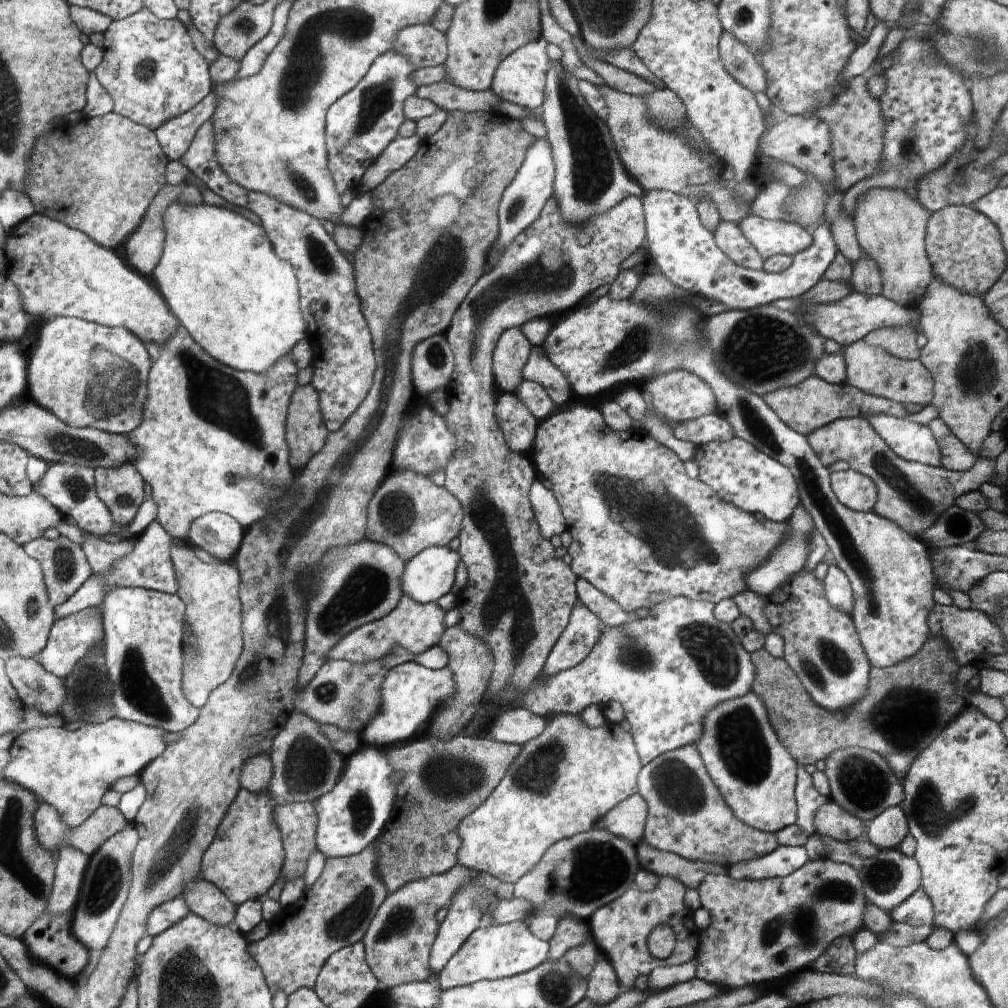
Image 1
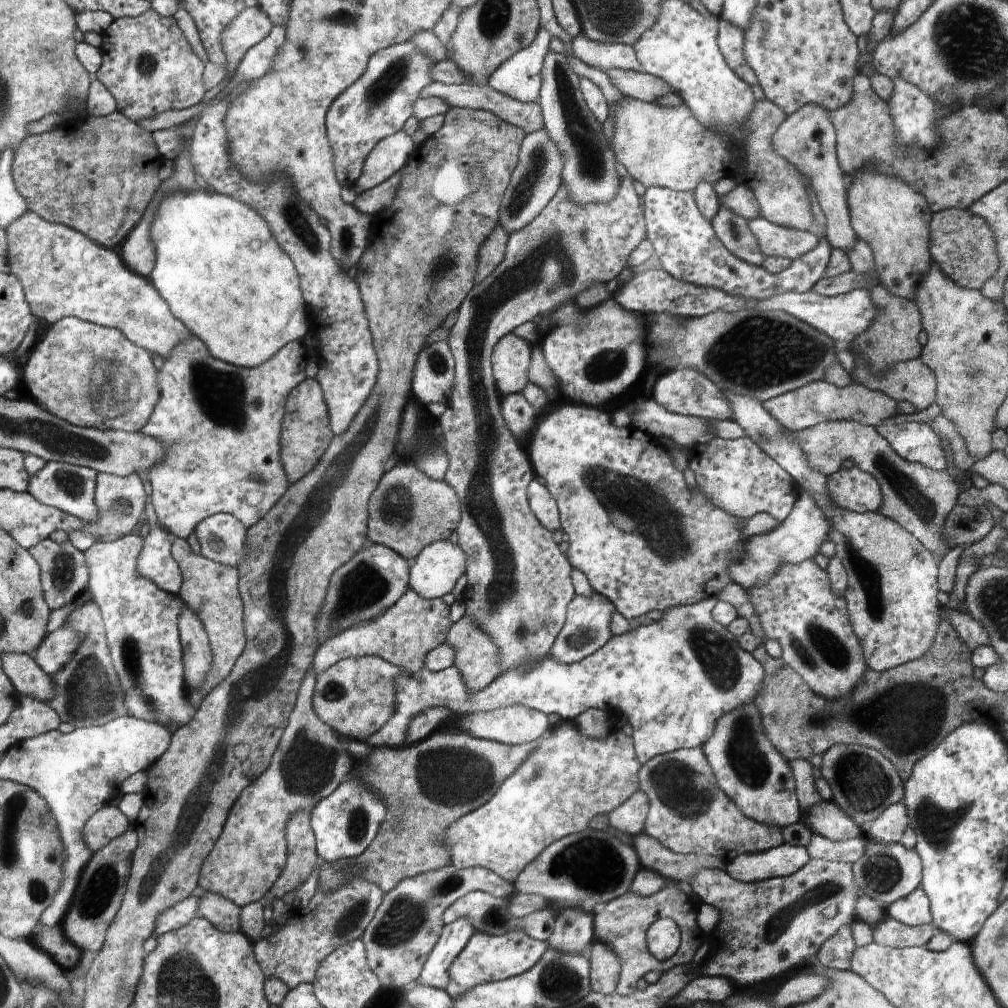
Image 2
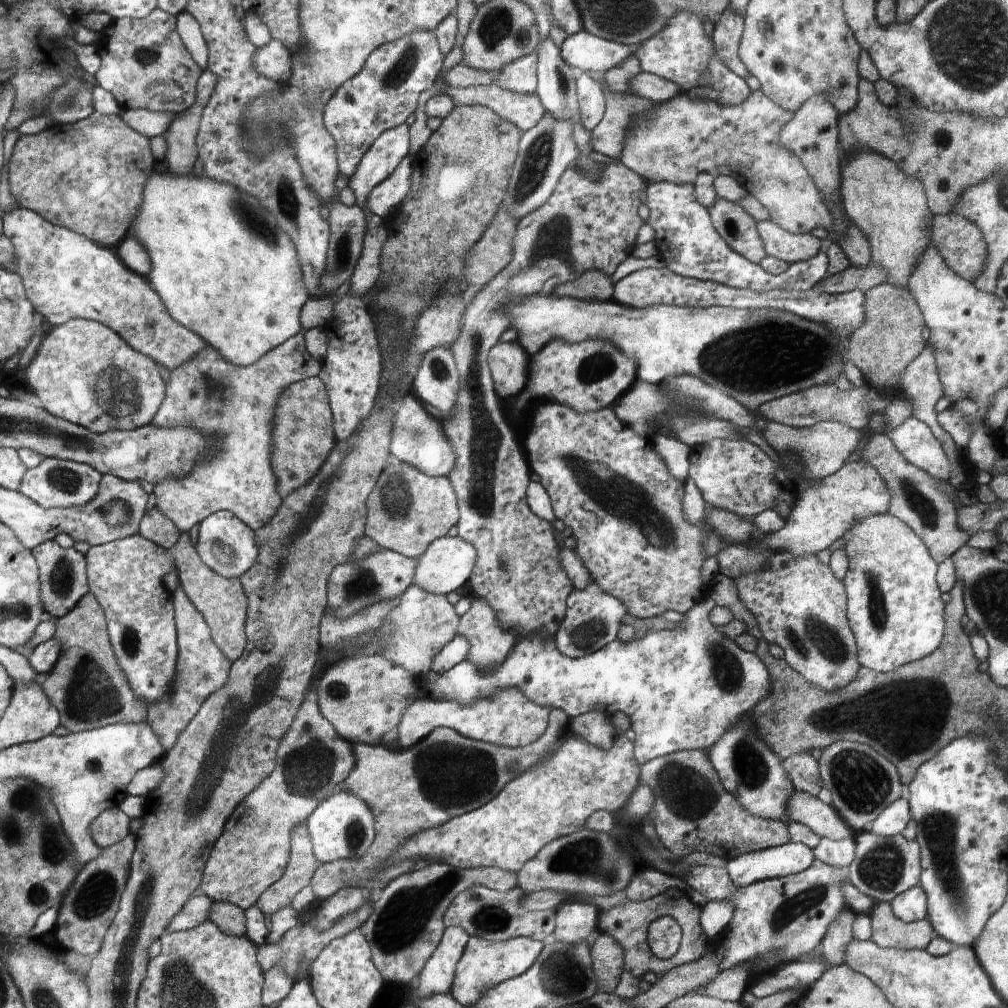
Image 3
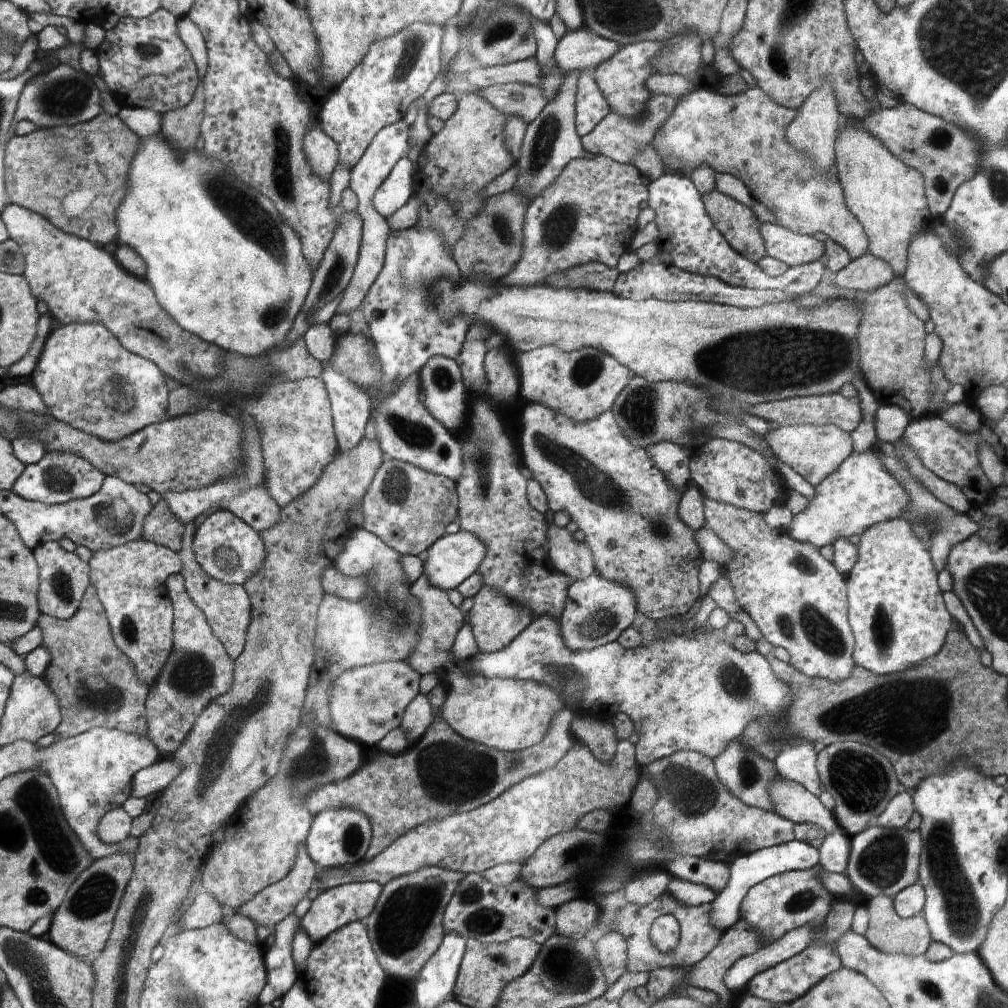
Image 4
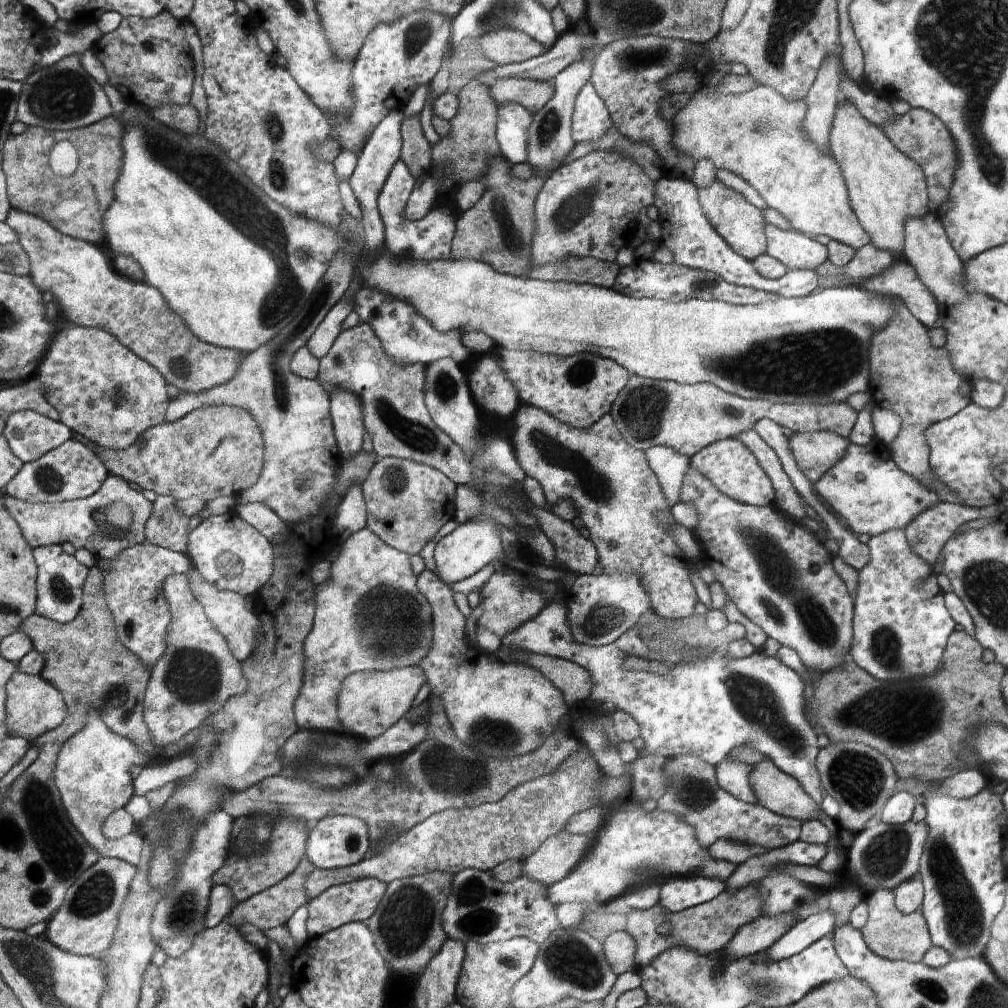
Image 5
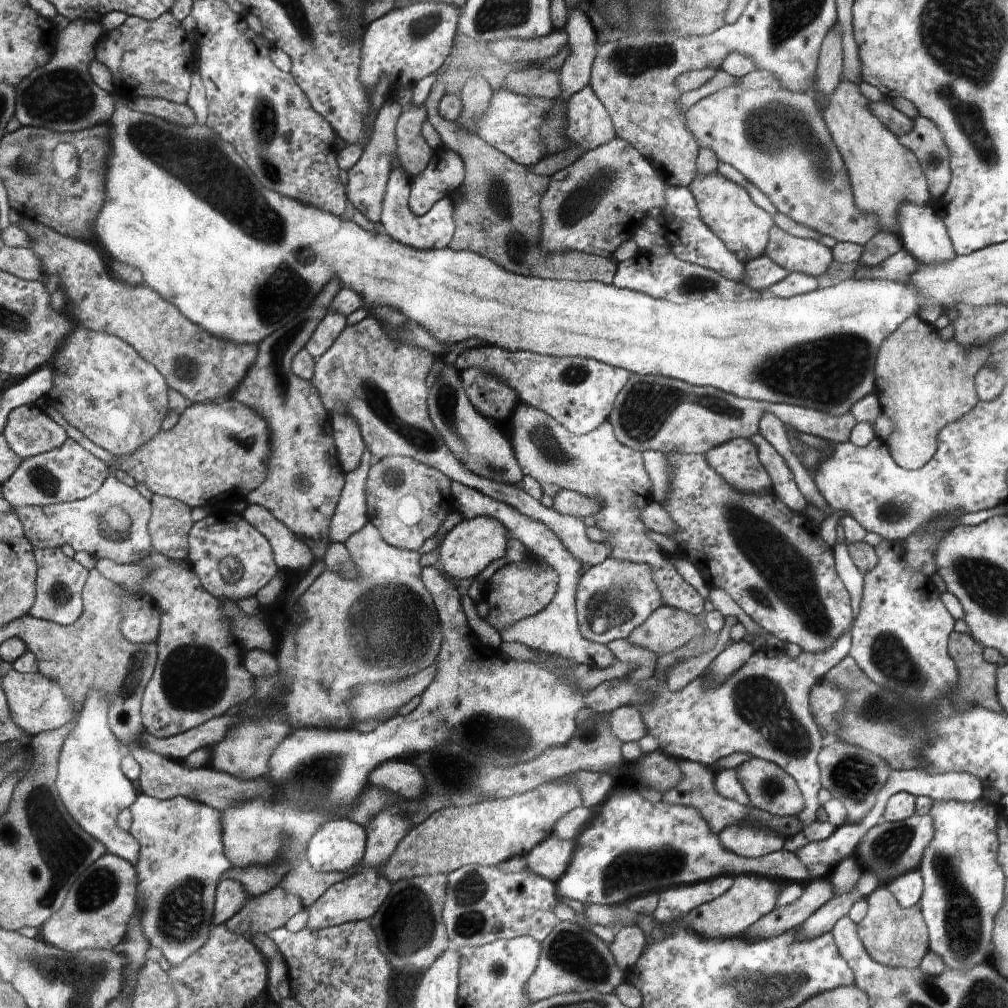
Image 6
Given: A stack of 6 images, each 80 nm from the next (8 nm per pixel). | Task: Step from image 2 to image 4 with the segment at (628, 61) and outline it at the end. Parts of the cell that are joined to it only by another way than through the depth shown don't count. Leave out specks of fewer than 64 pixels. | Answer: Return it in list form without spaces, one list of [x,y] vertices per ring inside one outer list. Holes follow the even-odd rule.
[[[583,27],[568,32],[560,40],[554,54],[556,68],[562,72],[588,71],[591,73],[608,58],[618,54],[622,46],[618,42],[601,38]]]

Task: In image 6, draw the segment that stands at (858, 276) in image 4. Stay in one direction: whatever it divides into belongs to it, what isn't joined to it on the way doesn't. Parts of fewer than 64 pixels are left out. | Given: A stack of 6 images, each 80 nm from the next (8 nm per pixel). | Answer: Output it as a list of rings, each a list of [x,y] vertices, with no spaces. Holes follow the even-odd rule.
[[[878,232],[869,242],[863,246],[859,263],[862,266],[880,266],[890,256],[903,249],[900,235],[890,234],[890,232]]]

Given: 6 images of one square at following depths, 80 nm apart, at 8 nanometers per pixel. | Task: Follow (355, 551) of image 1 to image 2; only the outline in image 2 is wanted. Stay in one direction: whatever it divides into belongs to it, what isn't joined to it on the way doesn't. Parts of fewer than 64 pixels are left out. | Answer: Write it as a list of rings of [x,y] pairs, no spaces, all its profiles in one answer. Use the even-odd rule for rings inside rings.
[[[368,540],[349,562],[331,576],[324,606],[316,622],[318,644],[324,644],[328,638],[355,625],[374,620],[396,605],[409,591],[410,564],[411,561],[402,558],[389,547]],[[310,666],[273,761],[237,799],[224,832],[201,867],[199,889],[214,892],[238,907],[261,900],[272,906],[270,899],[282,899],[308,879],[321,860],[310,825],[312,808],[353,773],[356,761],[333,728],[314,714],[316,678],[316,668]]]

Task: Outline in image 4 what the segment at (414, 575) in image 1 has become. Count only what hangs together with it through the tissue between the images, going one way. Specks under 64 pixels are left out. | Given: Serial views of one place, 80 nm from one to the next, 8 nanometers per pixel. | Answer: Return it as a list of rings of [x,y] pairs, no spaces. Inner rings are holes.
[[[460,530],[440,538],[427,552],[425,574],[430,584],[440,590],[453,590],[477,573],[486,557],[486,546],[474,534]]]

